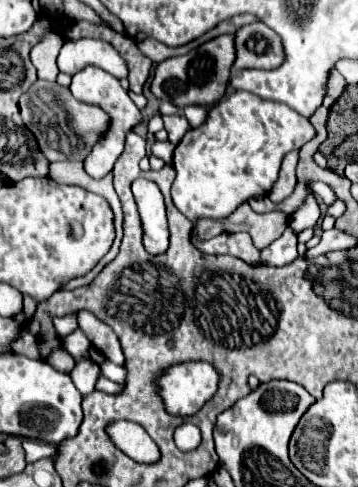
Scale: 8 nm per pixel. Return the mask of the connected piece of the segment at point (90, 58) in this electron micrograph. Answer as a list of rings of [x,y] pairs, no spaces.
[[[75,40],[65,42],[59,56],[57,66],[61,72],[73,76],[79,70],[87,66],[103,68],[105,72],[113,74],[115,78],[127,78],[127,62],[121,58],[121,54],[115,52],[115,48],[109,42],[103,40]]]

